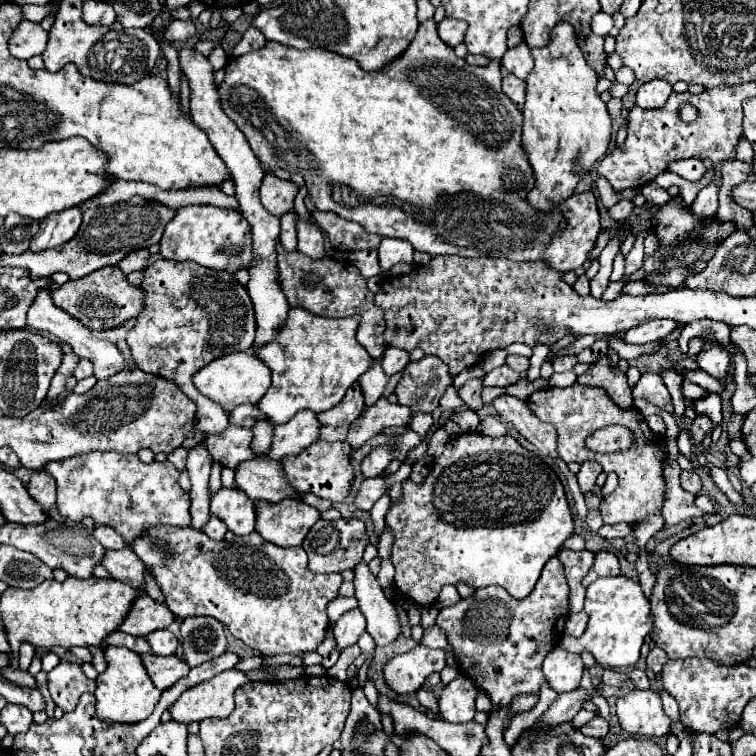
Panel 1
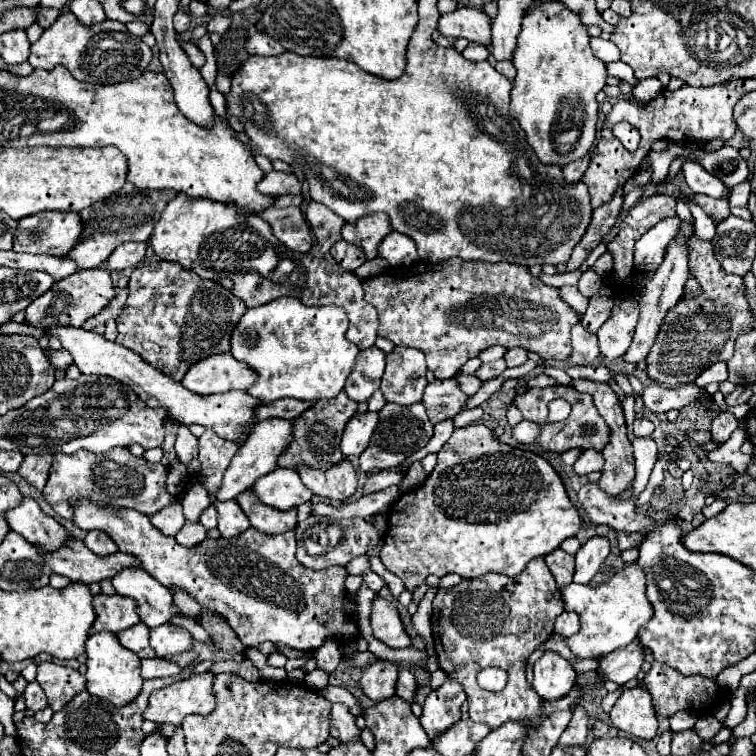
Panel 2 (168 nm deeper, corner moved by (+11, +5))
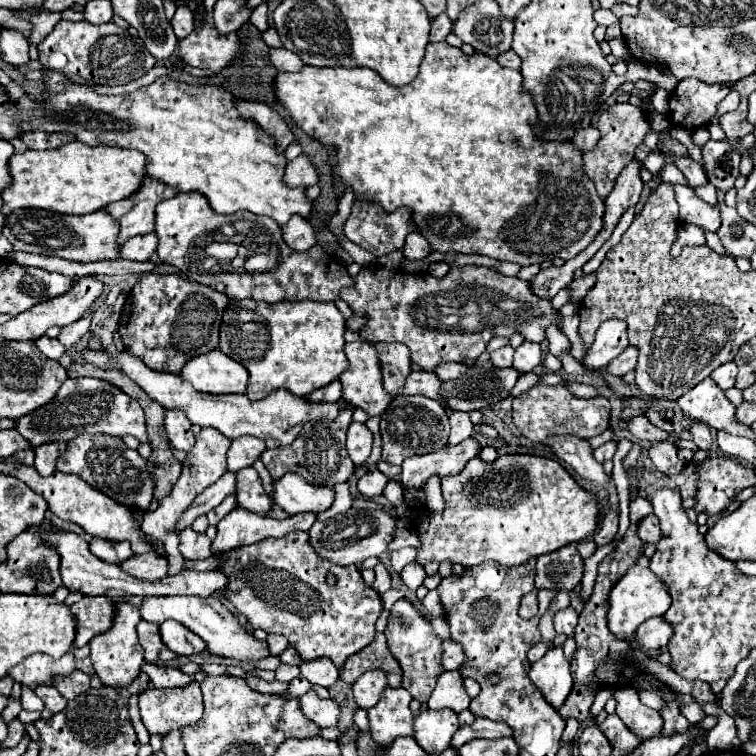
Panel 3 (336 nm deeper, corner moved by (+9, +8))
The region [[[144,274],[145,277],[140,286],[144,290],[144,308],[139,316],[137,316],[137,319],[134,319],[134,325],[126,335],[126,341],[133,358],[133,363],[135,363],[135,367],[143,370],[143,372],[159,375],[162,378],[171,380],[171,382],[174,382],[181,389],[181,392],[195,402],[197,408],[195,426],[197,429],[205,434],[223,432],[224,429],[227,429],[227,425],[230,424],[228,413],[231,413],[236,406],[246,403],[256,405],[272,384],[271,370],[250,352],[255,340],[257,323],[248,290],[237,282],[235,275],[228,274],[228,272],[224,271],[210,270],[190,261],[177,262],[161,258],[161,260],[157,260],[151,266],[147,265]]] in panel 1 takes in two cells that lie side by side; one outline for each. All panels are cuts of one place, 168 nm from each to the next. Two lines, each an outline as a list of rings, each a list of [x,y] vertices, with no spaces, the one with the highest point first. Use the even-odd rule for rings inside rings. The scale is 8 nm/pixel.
[[[161,258],[161,260],[157,260],[154,264],[147,265],[144,271],[145,277],[143,278],[141,289],[144,290],[144,308],[143,311],[137,316],[137,319],[134,319],[133,327],[127,332],[126,341],[133,358],[133,363],[135,363],[135,367],[143,370],[143,372],[148,372],[151,374],[162,376],[162,378],[167,378],[167,380],[171,380],[174,382],[181,392],[186,394],[187,397],[190,397],[190,400],[195,402],[197,411],[195,418],[195,426],[201,432],[207,433],[219,433],[223,432],[224,429],[227,429],[227,425],[229,425],[228,413],[219,405],[219,403],[215,403],[210,399],[206,399],[206,396],[201,394],[195,385],[192,382],[193,375],[197,373],[201,368],[207,366],[207,364],[214,362],[218,358],[222,358],[222,356],[228,356],[228,354],[234,354],[238,352],[250,352],[251,347],[253,347],[253,343],[256,335],[256,318],[254,313],[254,307],[251,298],[249,297],[248,290],[241,286],[239,282],[235,279],[235,275],[228,274],[228,272],[224,271],[216,271],[210,270],[209,268],[204,268],[204,266],[200,266],[199,264],[192,263],[190,261],[186,262],[177,262],[172,260],[166,260]]]
[[[246,351],[228,354],[207,364],[193,375],[192,382],[206,399],[219,403],[226,413],[231,413],[236,406],[246,403],[256,405],[271,387],[272,375],[271,370],[261,360]]]

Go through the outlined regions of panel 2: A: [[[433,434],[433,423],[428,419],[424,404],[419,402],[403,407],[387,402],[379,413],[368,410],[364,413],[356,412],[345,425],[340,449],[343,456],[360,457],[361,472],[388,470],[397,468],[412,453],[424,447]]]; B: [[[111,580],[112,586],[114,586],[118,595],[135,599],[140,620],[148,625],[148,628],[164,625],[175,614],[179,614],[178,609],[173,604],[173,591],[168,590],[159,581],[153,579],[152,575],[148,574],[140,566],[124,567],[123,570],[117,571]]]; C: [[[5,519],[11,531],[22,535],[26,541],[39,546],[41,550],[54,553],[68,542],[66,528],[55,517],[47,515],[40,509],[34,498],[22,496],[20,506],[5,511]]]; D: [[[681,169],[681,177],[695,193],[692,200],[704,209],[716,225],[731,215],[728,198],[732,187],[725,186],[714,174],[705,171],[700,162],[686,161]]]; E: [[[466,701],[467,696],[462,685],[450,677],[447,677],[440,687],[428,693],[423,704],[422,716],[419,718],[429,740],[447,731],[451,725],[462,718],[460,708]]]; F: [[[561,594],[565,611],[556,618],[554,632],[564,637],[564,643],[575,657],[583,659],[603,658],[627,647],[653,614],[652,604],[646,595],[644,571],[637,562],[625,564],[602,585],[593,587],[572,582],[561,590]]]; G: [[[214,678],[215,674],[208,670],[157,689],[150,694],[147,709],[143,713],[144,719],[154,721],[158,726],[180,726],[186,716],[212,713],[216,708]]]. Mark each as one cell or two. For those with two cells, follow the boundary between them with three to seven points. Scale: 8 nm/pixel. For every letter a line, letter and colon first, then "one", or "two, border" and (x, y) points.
A: two, border (379, 413), (377, 425), (367, 447), (359, 456)
B: one
C: one
D: two, border (695, 194), (709, 195), (714, 198), (725, 198), (727, 200)
E: one
F: two, border (565, 610), (575, 612), (580, 625), (573, 634), (564, 638)
G: one

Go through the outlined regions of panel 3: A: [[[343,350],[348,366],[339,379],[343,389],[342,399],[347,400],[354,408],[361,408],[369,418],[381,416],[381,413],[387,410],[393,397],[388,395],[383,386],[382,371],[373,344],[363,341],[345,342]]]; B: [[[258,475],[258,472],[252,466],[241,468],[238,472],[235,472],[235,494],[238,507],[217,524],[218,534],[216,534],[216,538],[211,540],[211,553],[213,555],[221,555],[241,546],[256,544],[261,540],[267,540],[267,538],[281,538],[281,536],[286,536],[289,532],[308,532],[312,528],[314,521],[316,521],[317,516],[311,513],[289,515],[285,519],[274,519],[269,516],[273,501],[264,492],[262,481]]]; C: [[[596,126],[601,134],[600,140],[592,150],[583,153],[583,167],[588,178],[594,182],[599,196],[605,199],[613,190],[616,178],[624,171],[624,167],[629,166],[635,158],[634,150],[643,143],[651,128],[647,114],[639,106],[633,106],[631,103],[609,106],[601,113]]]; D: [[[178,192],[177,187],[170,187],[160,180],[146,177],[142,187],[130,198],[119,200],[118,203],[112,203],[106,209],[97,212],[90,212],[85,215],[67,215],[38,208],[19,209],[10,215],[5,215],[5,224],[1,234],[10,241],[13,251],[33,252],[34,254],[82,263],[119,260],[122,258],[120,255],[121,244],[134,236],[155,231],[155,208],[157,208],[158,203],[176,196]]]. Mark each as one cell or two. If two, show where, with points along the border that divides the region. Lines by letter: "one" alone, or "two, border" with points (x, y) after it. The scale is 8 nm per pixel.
A: one
B: two, border (238, 507), (240, 506), (262, 515), (268, 515)
C: one
D: two, border (105, 211), (118, 221), (117, 242), (120, 245)

